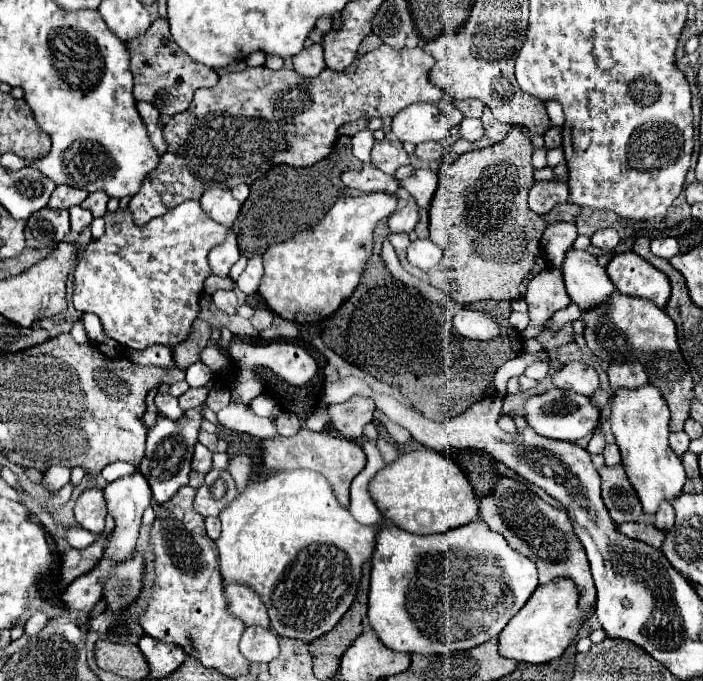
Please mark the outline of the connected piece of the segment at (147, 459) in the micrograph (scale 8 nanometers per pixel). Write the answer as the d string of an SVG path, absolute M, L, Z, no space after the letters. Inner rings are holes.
M202 408L188 410L180 420L172 422L168 418L158 418L156 424L148 430L148 442L146 442L146 454L140 464L142 476L148 480L152 498L158 504L168 502L180 486L188 484L188 474L190 474L190 460L194 454L194 444L198 442L198 430L200 430L200 420L202 420Z

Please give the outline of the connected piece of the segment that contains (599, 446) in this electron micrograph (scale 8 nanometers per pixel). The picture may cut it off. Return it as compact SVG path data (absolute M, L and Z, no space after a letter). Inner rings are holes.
M596 428L596 430L592 432L592 438L590 438L590 444L588 444L588 448L586 448L586 450L588 450L590 454L602 454L604 446L606 446L604 432L602 432L600 428Z

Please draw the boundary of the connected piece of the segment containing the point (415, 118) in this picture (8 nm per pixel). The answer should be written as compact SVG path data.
M418 102L400 110L392 120L392 134L402 142L428 142L428 140L444 140L448 130L458 124L452 124L446 118L438 104Z

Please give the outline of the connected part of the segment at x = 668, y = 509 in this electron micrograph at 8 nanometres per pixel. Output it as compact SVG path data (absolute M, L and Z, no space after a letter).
M662 504L660 512L656 512L656 522L654 526L662 532L670 532L674 526L674 508L672 504Z

